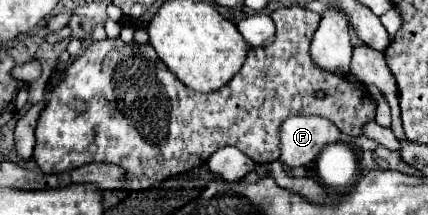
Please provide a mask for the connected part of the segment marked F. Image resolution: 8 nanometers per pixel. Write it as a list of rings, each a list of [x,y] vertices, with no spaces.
[[[292,116],[280,130],[280,162],[308,166],[326,144],[338,142],[340,130],[320,116]]]

